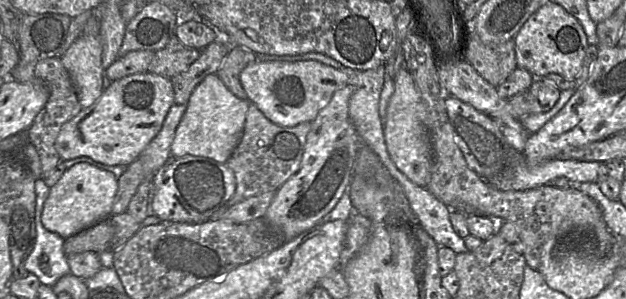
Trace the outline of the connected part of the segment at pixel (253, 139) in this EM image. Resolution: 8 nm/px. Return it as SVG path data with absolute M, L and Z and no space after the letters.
M249 104L244 124L243 136L226 162L236 179L233 196L224 203L213 220L221 219L231 206L269 191L276 192L301 167L306 138L311 129L311 122L303 122L294 127L283 127L271 122L254 105Z

